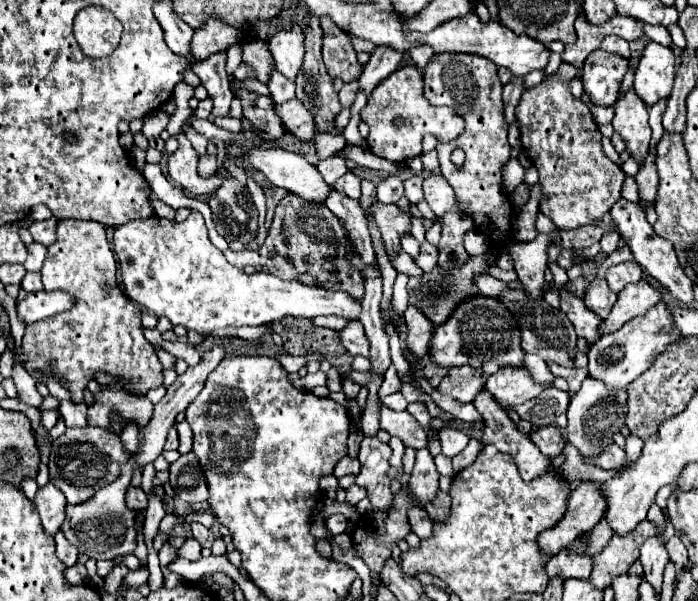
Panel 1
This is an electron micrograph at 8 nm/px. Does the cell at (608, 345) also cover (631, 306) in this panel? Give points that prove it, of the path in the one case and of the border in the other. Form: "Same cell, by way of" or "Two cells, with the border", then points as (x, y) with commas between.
Two cells, with the border (605, 334), (616, 332), (630, 319), (638, 315), (644, 315), (644, 313), (656, 308), (656, 305), (663, 302)

